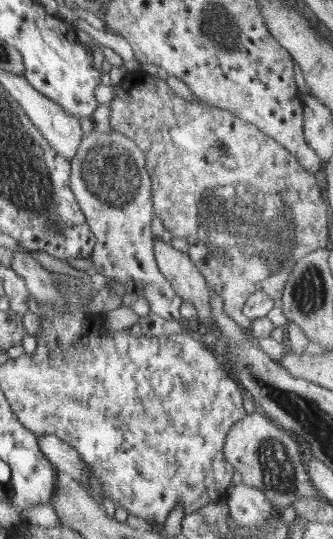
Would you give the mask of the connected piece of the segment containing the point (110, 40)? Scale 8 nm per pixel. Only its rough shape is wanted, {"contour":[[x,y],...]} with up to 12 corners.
{"contour":[[84,19],[71,24],[121,56],[128,72],[141,69],[131,45],[120,35],[98,31]]}

